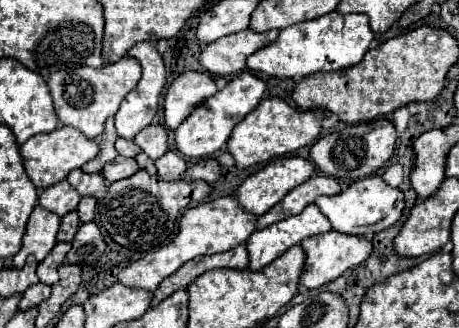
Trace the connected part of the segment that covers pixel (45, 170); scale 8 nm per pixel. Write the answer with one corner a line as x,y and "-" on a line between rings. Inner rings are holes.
58,127
50,133
38,133
32,139
28,139
24,145
20,145
20,155
24,159
24,169
30,181
36,185
36,189
46,189
66,179
66,175
72,169
78,169
86,161
94,159
98,155
98,149
98,143
94,139
88,139
82,131
74,127

